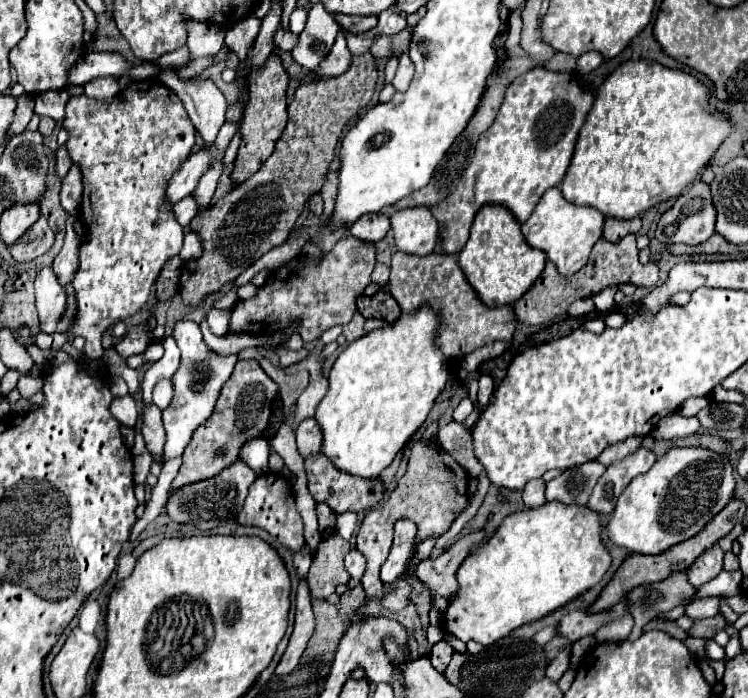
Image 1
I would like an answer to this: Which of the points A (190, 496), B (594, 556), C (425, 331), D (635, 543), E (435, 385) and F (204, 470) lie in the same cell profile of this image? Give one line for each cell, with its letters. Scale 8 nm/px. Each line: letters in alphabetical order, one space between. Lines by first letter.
A
B
C E
D
F

